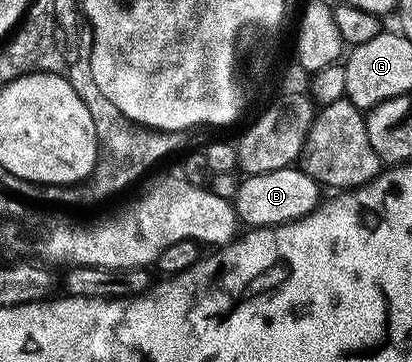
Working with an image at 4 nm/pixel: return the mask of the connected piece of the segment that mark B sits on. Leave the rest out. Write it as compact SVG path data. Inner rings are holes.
M296 166L275 169L271 173L245 175L237 184L237 196L231 201L238 220L246 228L277 227L281 223L294 223L304 215L317 210L323 199L322 188L306 171Z

